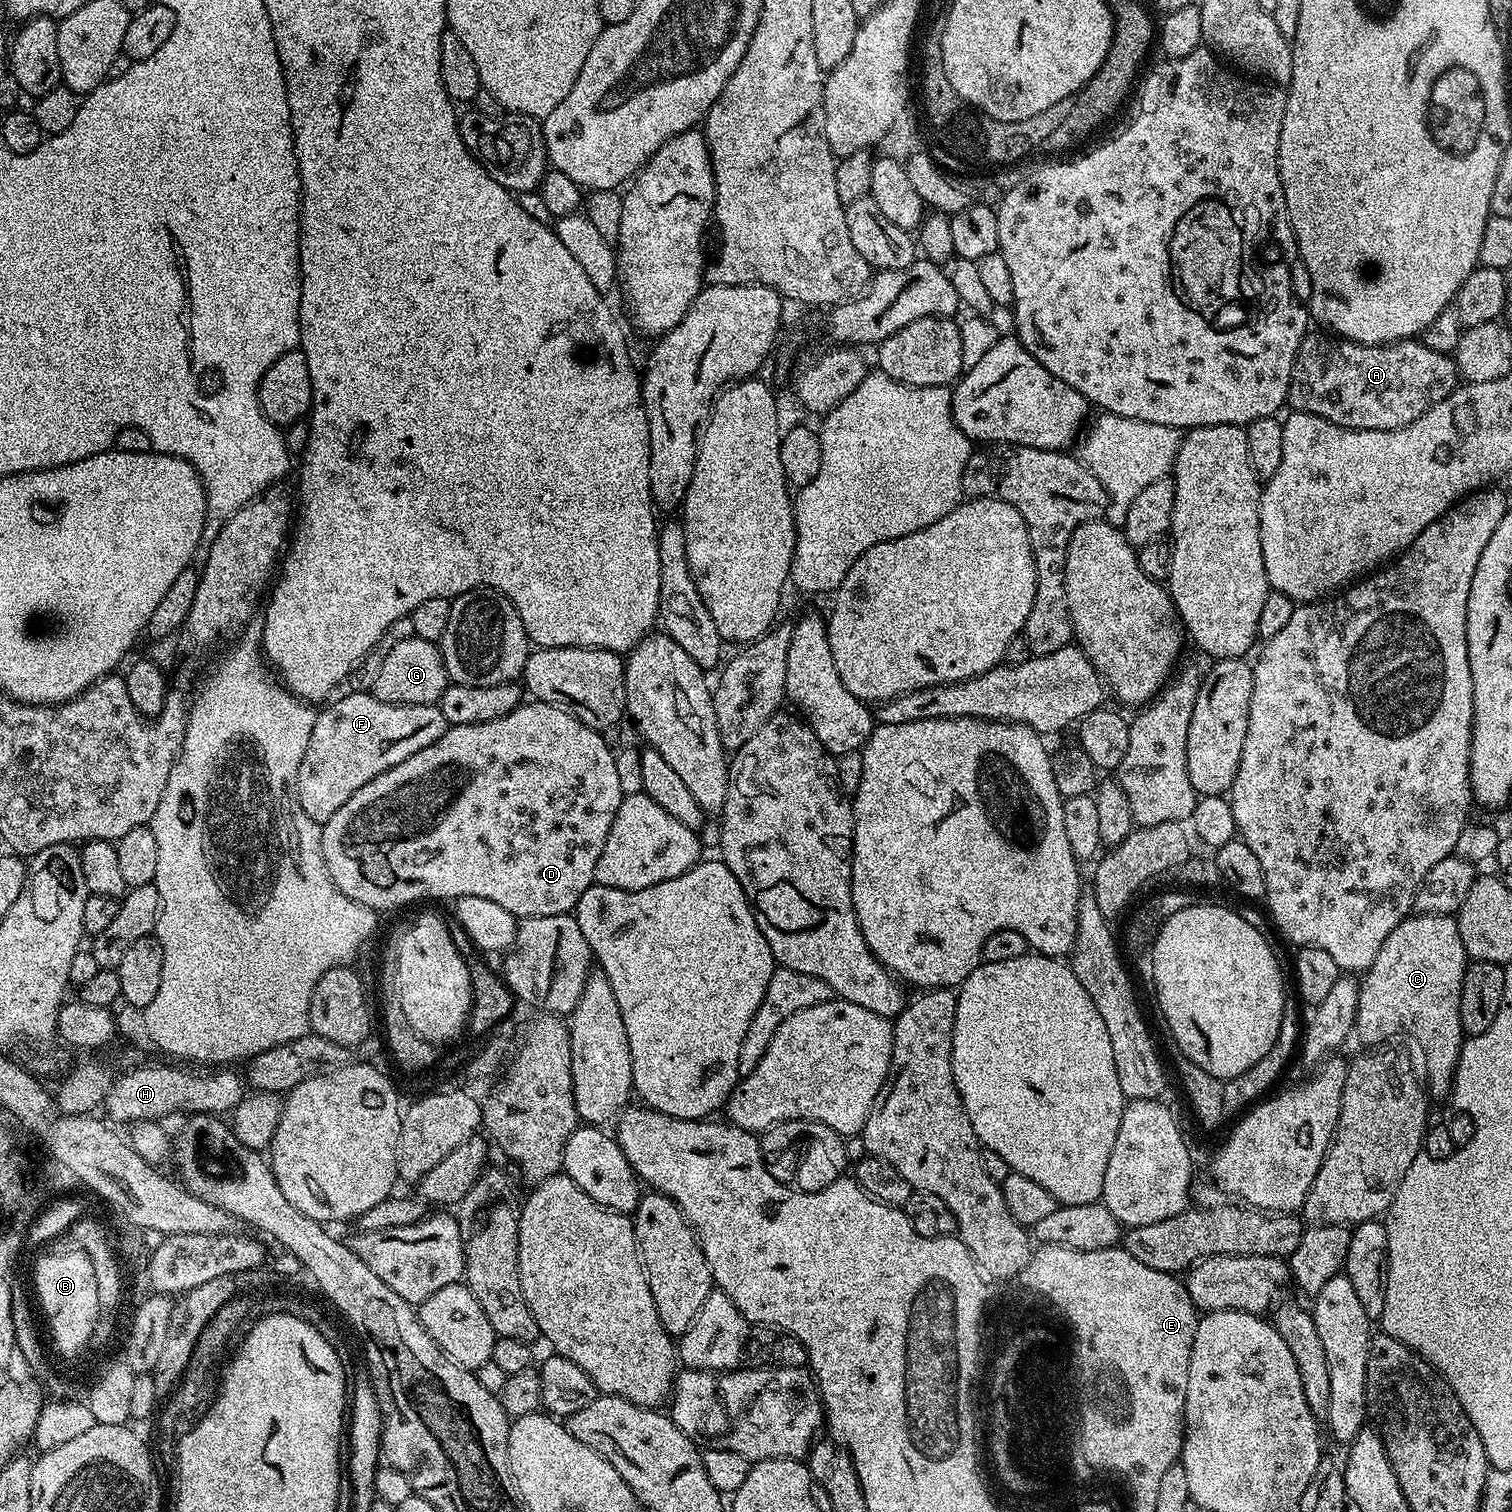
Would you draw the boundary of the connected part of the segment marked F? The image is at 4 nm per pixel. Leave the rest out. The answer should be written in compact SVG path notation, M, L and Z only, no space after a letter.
M348 692L341 700L335 700L316 717L296 779L302 810L321 826L334 818L366 782L398 766L398 762L406 762L410 754L426 750L449 728L436 704L387 704L371 692Z

